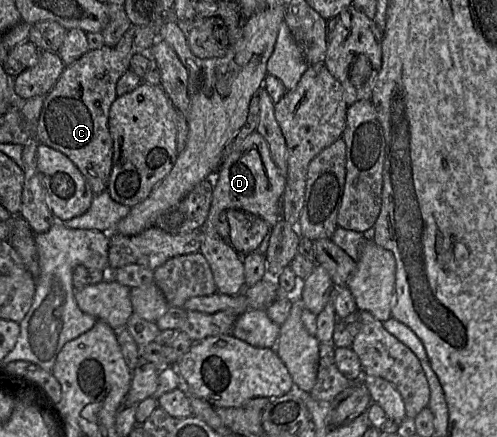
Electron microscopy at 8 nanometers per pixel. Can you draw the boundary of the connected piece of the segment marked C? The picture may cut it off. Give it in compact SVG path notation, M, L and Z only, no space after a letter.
M162 24L131 25L115 46L103 45L101 48L89 50L65 67L56 84L44 97L37 121L36 140L66 155L80 170L94 194L102 193L107 189L112 169L113 140L108 128L108 116L111 104L117 98L116 84L119 78L130 69L130 61L135 54L150 51L158 39Z

